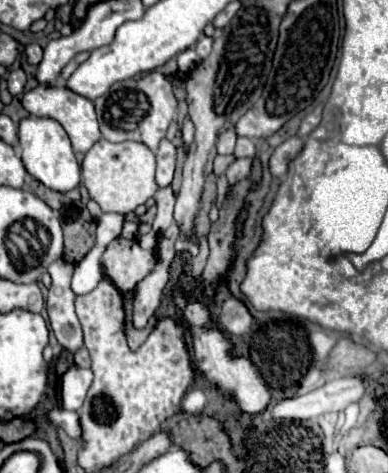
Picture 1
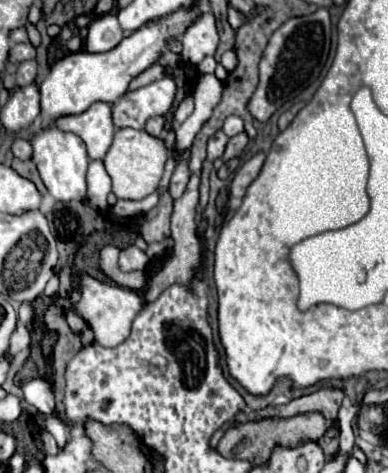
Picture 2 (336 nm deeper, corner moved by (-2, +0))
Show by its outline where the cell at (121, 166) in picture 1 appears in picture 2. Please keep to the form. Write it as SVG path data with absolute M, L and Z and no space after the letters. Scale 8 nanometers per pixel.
M117 129L113 143L103 159L107 175L113 181L113 193L117 199L143 199L151 195L163 175L163 167L169 151L163 145L163 139L151 137L143 129Z

